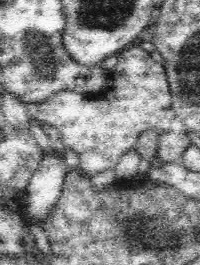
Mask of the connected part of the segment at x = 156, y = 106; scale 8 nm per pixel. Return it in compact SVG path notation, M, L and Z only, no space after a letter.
M131 46L117 55L114 71L109 73L105 87L99 93L90 95L72 91L61 91L49 96L38 104L29 104L28 117L38 119L59 130L65 148L70 148L79 155L77 169L87 177L93 177L105 169L116 169L120 157L138 143L138 137L147 130L155 130L157 134L169 130L169 125L176 118L172 110L170 85L166 78L165 68L161 62L154 61L150 53L139 46Z

